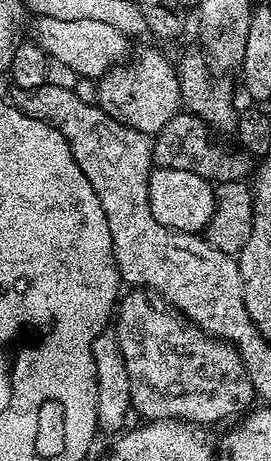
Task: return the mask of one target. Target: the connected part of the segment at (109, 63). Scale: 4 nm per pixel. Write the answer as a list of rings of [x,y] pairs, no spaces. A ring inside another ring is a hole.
[[[36,16],[33,21],[32,28],[36,31],[35,44],[55,63],[57,60],[62,67],[69,68],[77,77],[104,76],[129,55],[130,47],[128,48],[127,38],[115,28],[115,23],[107,20],[94,18],[63,20],[49,16]]]

